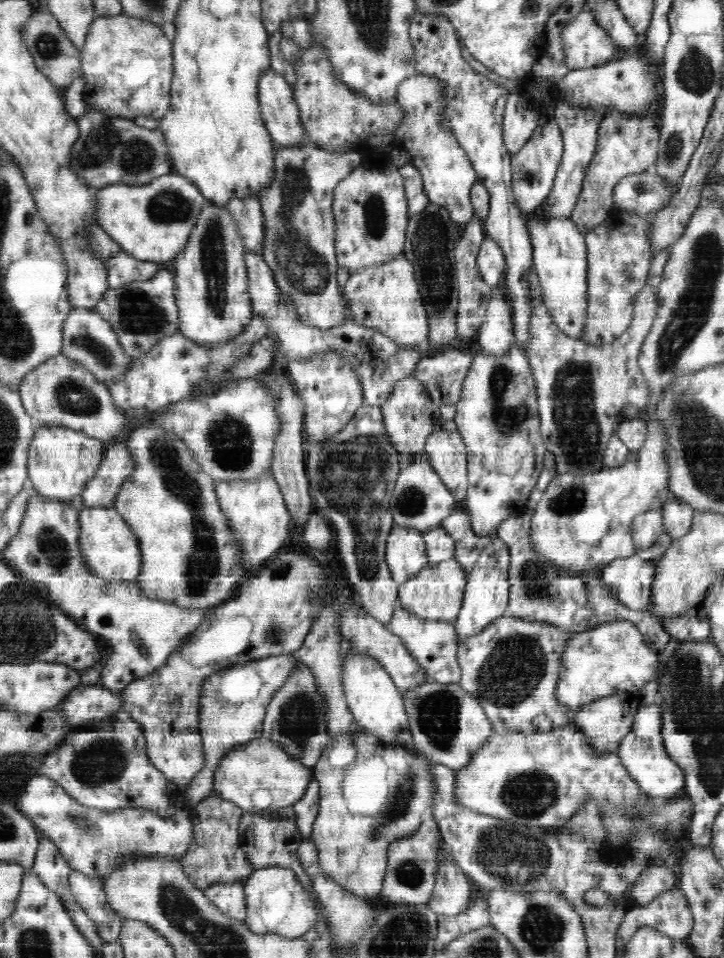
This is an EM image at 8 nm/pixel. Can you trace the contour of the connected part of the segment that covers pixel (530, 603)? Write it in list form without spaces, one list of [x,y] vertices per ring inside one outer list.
[[[547,451],[543,460],[543,467],[539,474],[536,487],[532,490],[525,511],[518,517],[508,517],[500,523],[493,535],[504,543],[510,551],[510,566],[508,566],[509,609],[516,617],[526,618],[532,622],[547,622],[558,626],[566,633],[586,632],[598,625],[614,621],[630,621],[637,626],[637,630],[644,637],[648,648],[660,654],[670,640],[670,634],[665,632],[662,622],[658,621],[650,611],[634,610],[620,603],[606,585],[602,585],[600,576],[603,567],[591,568],[586,574],[570,573],[556,569],[552,561],[540,557],[534,547],[530,545],[530,524],[534,516],[536,505],[542,500],[550,481],[556,476],[556,461],[554,453]]]

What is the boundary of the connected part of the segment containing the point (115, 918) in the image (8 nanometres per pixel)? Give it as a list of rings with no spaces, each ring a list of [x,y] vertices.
[[[71,870],[69,885],[76,903],[95,924],[103,942],[119,940],[122,918],[109,905],[103,889],[103,880],[91,878],[78,870]]]

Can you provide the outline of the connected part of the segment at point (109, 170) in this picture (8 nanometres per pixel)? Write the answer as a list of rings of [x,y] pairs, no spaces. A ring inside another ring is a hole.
[[[96,110],[76,119],[80,134],[78,140],[74,142],[70,166],[79,177],[86,181],[87,185],[97,190],[111,184],[128,183],[128,185],[138,186],[174,171],[170,150],[160,128],[146,129],[146,127],[136,125],[133,119],[104,115]]]

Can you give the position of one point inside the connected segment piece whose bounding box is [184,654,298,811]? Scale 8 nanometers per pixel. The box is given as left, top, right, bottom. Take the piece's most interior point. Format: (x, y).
(233, 702)

